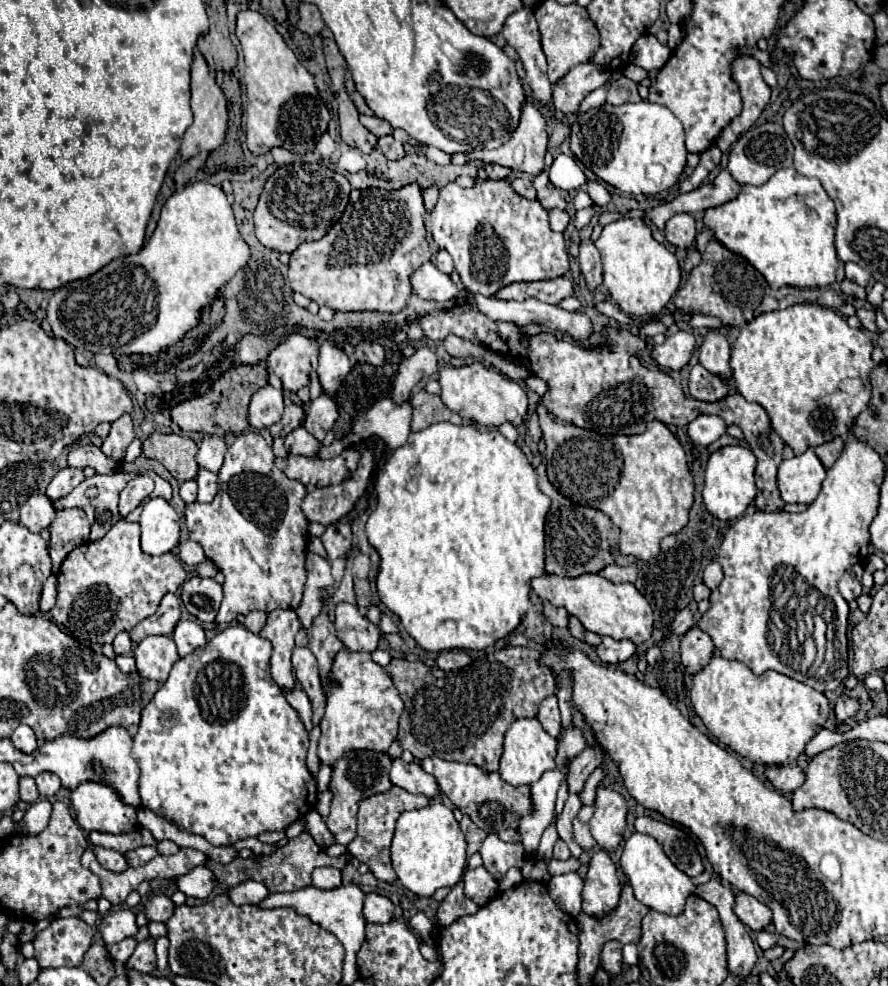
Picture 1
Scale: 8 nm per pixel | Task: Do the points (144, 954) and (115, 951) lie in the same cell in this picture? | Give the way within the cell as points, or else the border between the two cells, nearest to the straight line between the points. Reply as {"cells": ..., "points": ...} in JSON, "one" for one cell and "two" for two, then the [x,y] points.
{"cells":"two","points":[[122,967],[128,961],[128,958],[130,958],[130,956],[132,956],[132,954],[134,953],[137,943]]}

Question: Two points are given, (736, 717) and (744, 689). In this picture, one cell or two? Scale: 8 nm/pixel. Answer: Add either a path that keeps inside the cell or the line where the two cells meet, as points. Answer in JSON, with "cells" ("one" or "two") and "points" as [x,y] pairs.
{"cells":"one","points":[[743,703]]}

